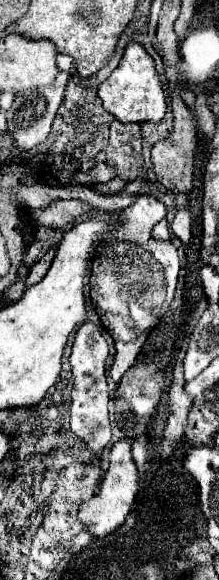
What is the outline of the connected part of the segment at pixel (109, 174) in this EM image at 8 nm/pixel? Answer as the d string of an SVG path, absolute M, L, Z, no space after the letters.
M99 163L99 165L97 165L97 167L93 167L91 171L75 175L75 183L81 183L81 185L107 183L107 181L111 181L113 177L115 177L115 171L113 171L113 167L109 167L107 163Z

